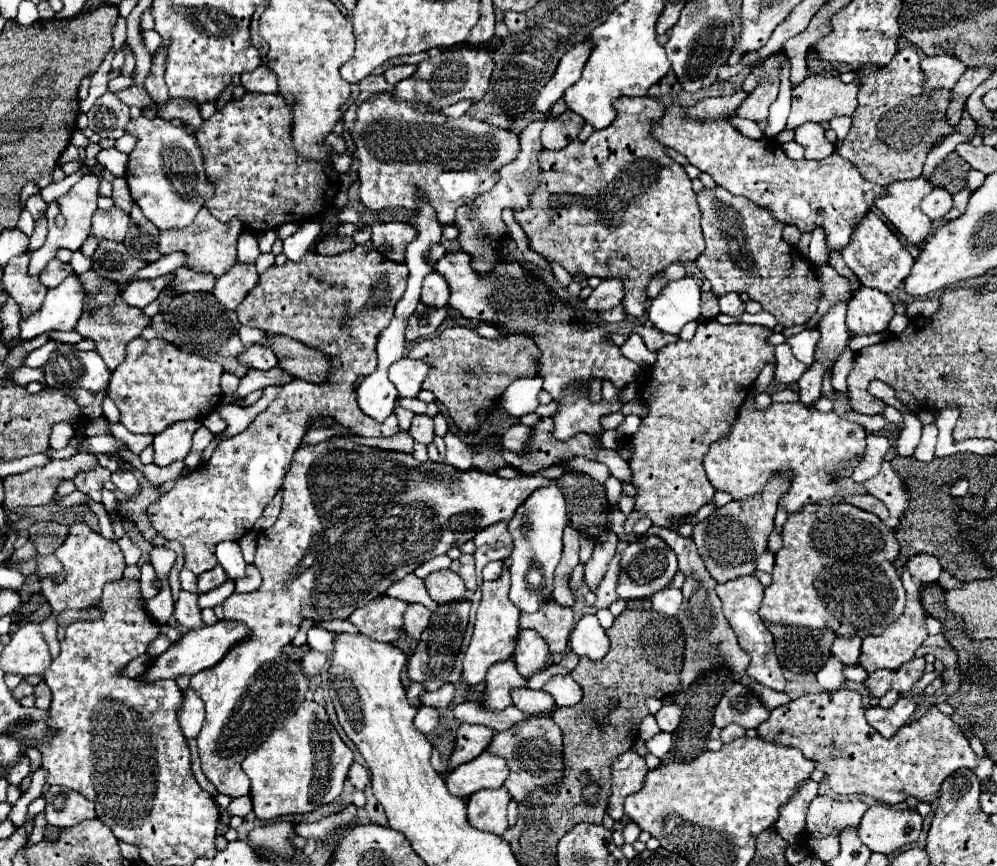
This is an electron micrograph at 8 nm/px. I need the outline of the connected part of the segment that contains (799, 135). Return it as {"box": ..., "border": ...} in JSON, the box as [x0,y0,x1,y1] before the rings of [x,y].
{"box":[794,124,834,160],"border":[[[802,124],[794,130],[794,140],[806,148],[806,158],[822,160],[834,152],[834,146],[826,140],[824,128],[820,124]]]}

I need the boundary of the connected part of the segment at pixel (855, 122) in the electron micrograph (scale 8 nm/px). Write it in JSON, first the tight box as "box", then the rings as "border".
{"box":[836,46,976,186],"border":[[[908,46],[896,52],[888,68],[862,78],[858,92],[858,108],[852,116],[852,128],[836,152],[858,166],[864,180],[886,186],[892,180],[910,180],[922,174],[930,148],[948,134],[976,134],[976,120],[964,108],[960,124],[948,124],[948,100],[952,92],[924,90],[924,72],[920,72],[920,56]]]}

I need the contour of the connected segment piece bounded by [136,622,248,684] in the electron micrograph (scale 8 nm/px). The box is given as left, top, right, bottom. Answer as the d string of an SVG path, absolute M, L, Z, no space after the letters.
M218 622L212 626L204 626L200 630L190 630L186 632L178 642L172 642L170 648L166 652L162 652L158 658L152 660L152 664L146 668L146 672L142 676L138 676L138 682L156 682L156 680L176 680L180 676L194 676L200 670L206 670L210 666L214 666L216 662L220 662L224 658L224 654L238 644L240 640L244 640L248 634L246 626L240 622Z

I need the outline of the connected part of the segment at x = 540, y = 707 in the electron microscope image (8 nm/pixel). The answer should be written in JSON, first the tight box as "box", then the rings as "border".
{"box":[512,688,556,716],"border":[[[530,688],[512,690],[512,700],[514,700],[514,706],[518,710],[522,710],[524,714],[532,714],[532,716],[552,714],[554,706],[556,706],[548,692],[544,692],[544,690],[530,690]]]}

